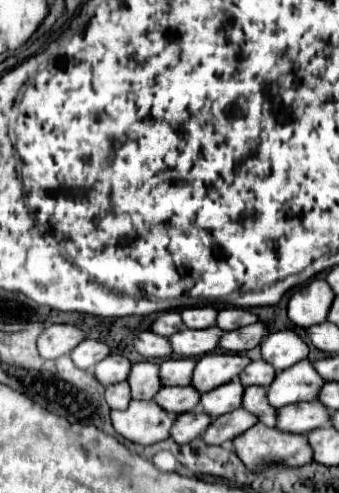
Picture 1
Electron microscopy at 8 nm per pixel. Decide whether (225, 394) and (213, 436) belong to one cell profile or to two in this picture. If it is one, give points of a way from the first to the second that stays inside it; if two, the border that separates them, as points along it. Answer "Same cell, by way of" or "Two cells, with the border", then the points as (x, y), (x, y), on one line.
Two cells, with the border (213, 418), (221, 417), (226, 413), (231, 413), (232, 411), (241, 408)

